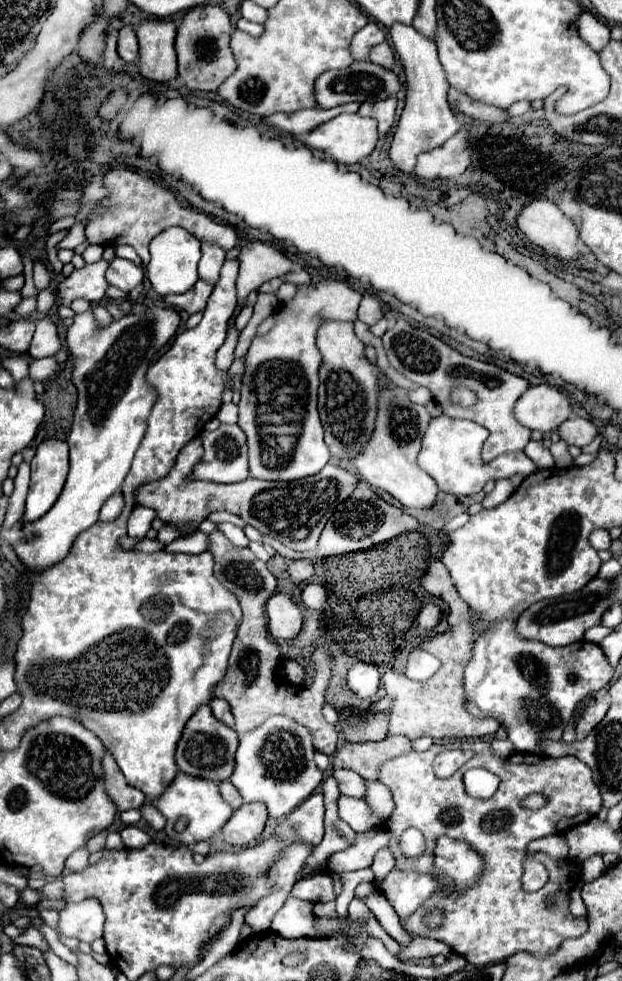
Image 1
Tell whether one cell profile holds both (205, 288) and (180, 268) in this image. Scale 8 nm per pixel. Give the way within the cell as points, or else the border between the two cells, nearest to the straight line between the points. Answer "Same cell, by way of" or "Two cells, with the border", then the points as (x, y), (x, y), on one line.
Two cells, with the border (163, 298), (172, 294), (184, 294), (184, 292), (188, 292), (188, 290), (191, 290), (196, 285), (196, 282), (198, 282), (199, 279)

